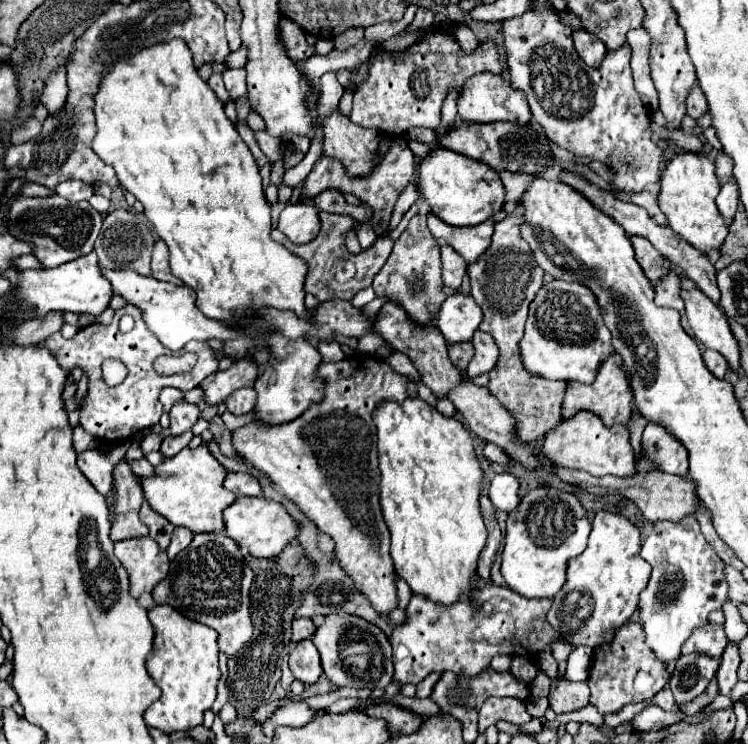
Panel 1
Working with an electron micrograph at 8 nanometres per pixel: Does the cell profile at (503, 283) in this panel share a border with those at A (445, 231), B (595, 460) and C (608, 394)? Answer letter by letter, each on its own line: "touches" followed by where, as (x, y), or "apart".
A: touches (488, 248)
B: touches (552, 428)
C: touches (562, 400)

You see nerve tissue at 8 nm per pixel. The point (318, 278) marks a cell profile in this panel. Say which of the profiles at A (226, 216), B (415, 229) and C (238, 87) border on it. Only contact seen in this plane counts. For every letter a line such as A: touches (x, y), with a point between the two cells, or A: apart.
A: touches (294, 255)
B: touches (384, 264)
C: apart

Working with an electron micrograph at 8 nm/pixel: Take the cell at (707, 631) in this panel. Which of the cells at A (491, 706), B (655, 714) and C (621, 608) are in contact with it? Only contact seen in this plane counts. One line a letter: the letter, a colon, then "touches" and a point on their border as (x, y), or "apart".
A: apart
B: apart
C: apart

